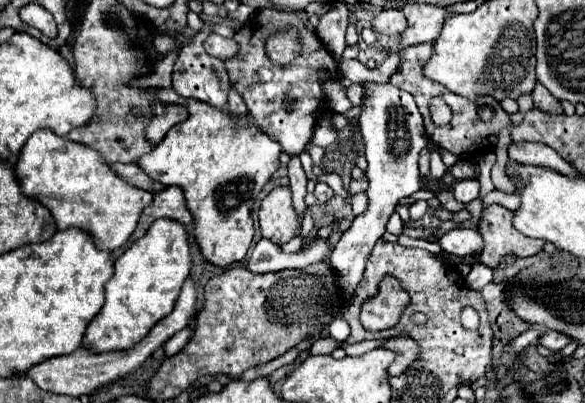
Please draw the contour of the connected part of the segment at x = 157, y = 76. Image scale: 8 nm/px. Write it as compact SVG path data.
M177 51L169 53L167 57L157 63L157 71L151 76L140 77L131 82L132 86L140 88L170 88L171 87L171 69L177 59Z

